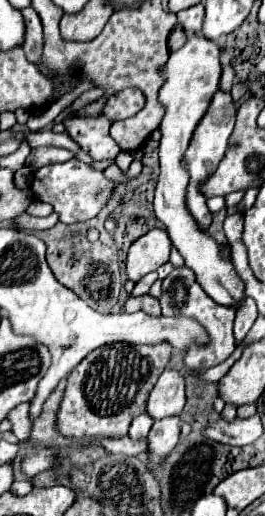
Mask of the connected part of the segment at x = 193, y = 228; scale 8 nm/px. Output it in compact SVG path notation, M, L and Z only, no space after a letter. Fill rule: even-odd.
M189 35L185 45L177 51L173 51L167 59L167 63L161 69L161 75L165 83L159 89L159 103L165 107L165 115L161 119L159 131L159 163L161 173L155 189L155 215L159 221L165 223L165 229L173 241L173 245L179 249L179 253L185 259L185 265L193 267L197 281L201 287L217 299L221 305L233 305L239 307L243 299L243 281L237 277L231 261L221 259L219 249L221 245L211 239L209 233L203 233L195 221L191 219L187 207L185 207L185 187L187 187L187 175L181 167L181 157L201 121L201 117L207 113L211 97L219 89L221 79L221 47L215 41L209 41L205 37Z

